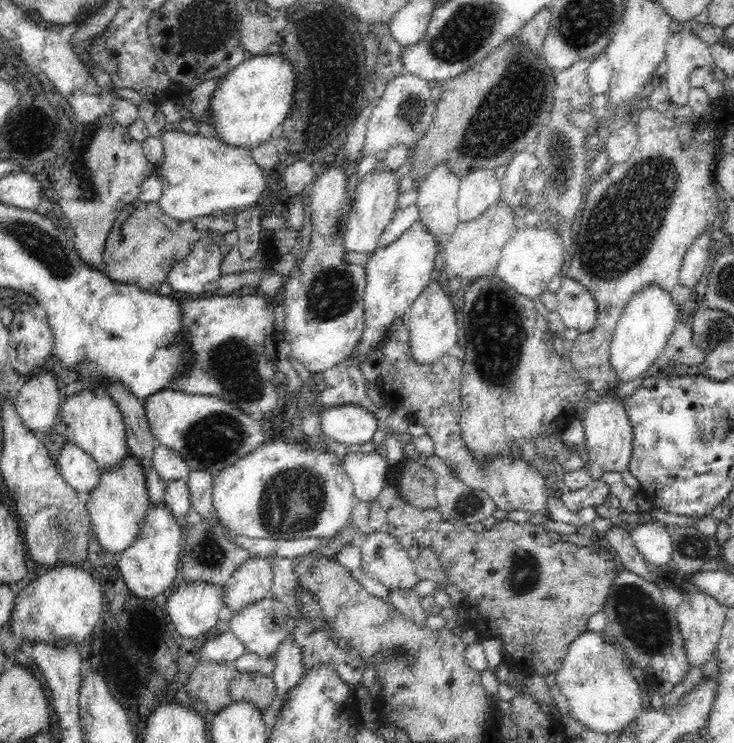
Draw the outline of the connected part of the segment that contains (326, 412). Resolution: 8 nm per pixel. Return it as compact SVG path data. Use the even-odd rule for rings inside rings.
M355 404L336 405L317 409L320 415L320 430L328 438L342 444L370 442L377 427L374 413Z

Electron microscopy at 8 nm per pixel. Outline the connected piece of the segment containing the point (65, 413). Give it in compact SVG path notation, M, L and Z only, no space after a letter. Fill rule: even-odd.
M86 389L69 397L64 396L61 414L67 424L69 440L92 456L103 471L120 466L128 456L129 446L122 413L116 401L106 392Z

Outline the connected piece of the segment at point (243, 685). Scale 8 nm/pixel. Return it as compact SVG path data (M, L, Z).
M240 672L231 681L229 696L231 702L245 700L251 702L258 710L266 710L276 694L276 685L272 675L257 672Z

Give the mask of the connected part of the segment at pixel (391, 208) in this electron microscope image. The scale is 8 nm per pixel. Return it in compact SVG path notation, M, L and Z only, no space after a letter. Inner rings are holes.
M385 167L383 171L375 173L375 169L361 180L357 185L357 198L352 210L349 212L346 222L346 231L343 236L343 245L348 252L358 252L358 254L372 254L379 246L379 238L386 225L392 220L394 212L397 210L398 181L394 173Z

